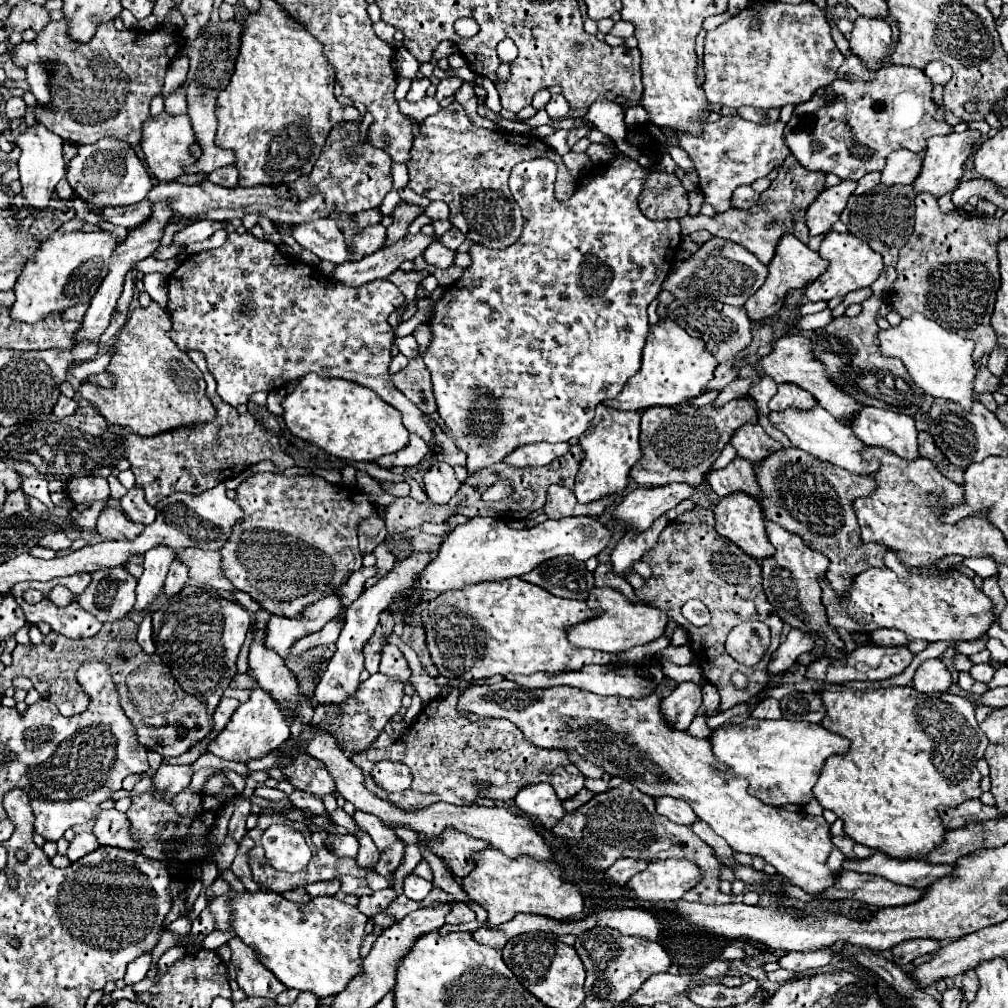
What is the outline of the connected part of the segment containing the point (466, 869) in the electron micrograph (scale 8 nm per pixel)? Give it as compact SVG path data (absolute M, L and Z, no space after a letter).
M446 827L438 841L426 841L426 849L438 855L444 861L446 869L458 879L468 877L470 871L474 869L472 853L484 851L486 847L488 847L486 841L474 839L454 827Z

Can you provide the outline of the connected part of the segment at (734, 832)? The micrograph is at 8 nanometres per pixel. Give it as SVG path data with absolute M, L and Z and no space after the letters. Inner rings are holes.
M500 681L494 685L476 683L462 691L458 701L458 713L476 715L480 719L508 719L512 721L528 741L544 749L576 749L578 755L586 761L602 767L610 775L618 775L624 781L630 781L642 793L650 797L670 795L684 799L694 813L708 823L734 851L748 853L752 857L762 857L768 865L776 869L792 885L802 891L816 895L824 893L836 881L836 871L826 865L826 859L832 849L830 841L830 823L824 817L808 815L806 811L786 811L782 807L764 805L748 793L748 781L744 777L722 775L726 769L716 761L712 745L708 739L694 739L686 731L676 731L662 721L660 715L660 695L652 693L644 699L626 699L626 697L600 697L574 687L550 687L550 689L524 689L512 681Z

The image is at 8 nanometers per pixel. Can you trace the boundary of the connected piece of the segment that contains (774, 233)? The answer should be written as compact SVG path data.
M788 155L778 169L778 177L760 195L760 199L764 199L764 201L760 201L758 205L754 205L752 209L746 209L746 211L728 209L726 213L720 213L714 217L686 215L684 219L680 219L681 234L687 236L698 230L710 231L712 235L716 235L724 241L742 245L744 249L754 253L760 263L768 265L776 253L776 245L782 239L782 235L790 233L790 235L798 237L802 243L808 243L810 235L808 235L808 227L804 223L804 215L806 215L806 209L810 207L810 203L826 189L824 183L826 183L826 173L802 169L802 165L798 165L798 161L792 155Z

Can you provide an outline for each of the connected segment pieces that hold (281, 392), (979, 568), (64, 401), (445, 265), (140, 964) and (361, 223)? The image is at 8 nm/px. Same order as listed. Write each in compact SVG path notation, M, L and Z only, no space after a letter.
M276 389L276 391L270 391L268 393L268 401L266 401L266 407L270 413L274 415L282 415L282 401L286 397L286 389Z
M978 557L978 559L964 559L962 563L960 563L962 567L966 567L966 569L972 569L976 575L980 575L980 577L992 577L998 569L996 569L996 563L990 559L990 557Z
M60 395L60 399L58 399L58 403L56 403L56 407L54 407L52 413L54 413L58 419L64 419L64 417L74 415L76 409L78 409L78 403L76 403L74 399L68 399L68 397Z
M440 241L430 243L428 249L424 251L426 263L432 267L438 267L438 269L450 269L454 265L454 257L456 257L456 251L444 247Z
M146 951L142 957L132 961L128 965L128 971L126 971L126 977L124 977L126 985L134 985L134 983L142 981L146 977L146 971L150 969L150 965L152 965L152 951Z
M370 209L370 211L362 211L362 213L354 215L354 221L356 221L356 229L362 231L362 229L368 227L368 225L380 223L380 221L382 221L382 215L380 215L378 209Z

